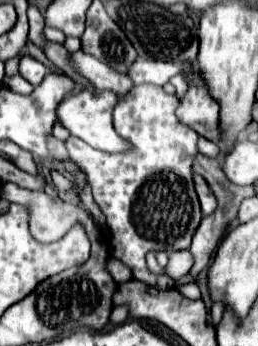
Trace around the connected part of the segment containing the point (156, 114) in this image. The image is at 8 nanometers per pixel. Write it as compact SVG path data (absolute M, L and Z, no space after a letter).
M135 85L113 111L115 129L121 137L133 143L131 151L111 155L95 151L75 137L65 141L71 161L87 173L95 203L107 217L113 257L131 269L133 279L159 289L173 287L175 281L147 269L147 251L189 249L191 237L201 221L201 207L193 187L191 169L193 157L197 155L197 133L177 119L177 105L179 99L175 95L167 95L163 87Z

